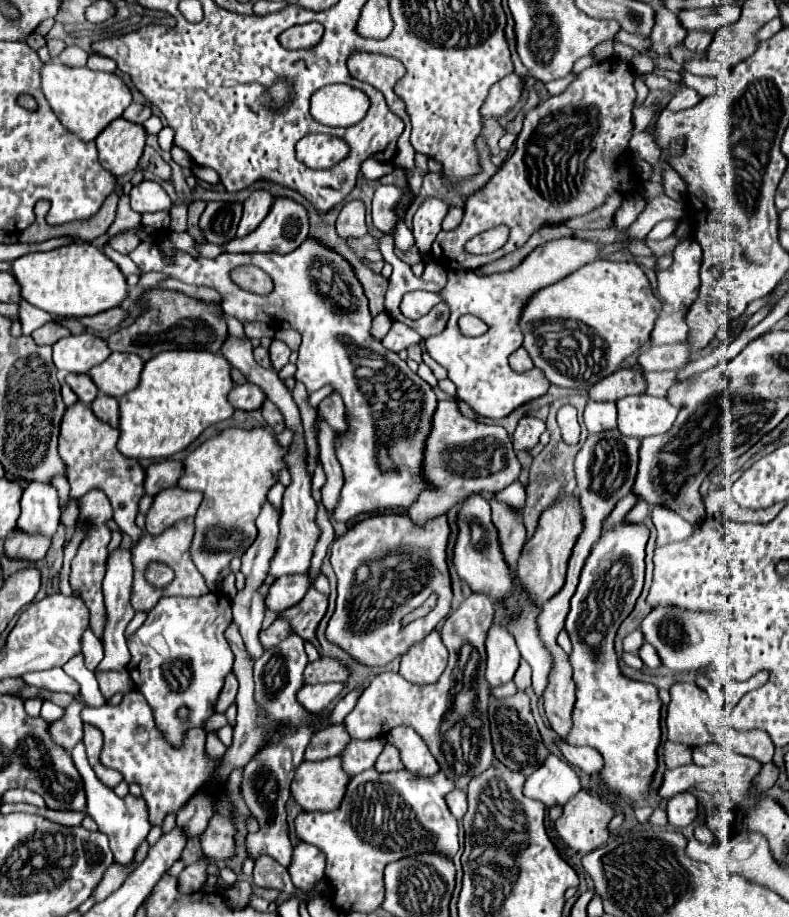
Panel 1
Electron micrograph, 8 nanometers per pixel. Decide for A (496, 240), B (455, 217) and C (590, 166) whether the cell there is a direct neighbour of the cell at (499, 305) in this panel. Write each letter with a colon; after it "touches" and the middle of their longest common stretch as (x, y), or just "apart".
A: apart
B: apart
C: touches (460, 269)

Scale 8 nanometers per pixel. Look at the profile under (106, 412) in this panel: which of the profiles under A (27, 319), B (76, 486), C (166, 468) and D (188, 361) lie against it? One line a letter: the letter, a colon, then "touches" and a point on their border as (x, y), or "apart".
A: apart
B: touches (99, 418)
C: apart
D: touches (118, 413)

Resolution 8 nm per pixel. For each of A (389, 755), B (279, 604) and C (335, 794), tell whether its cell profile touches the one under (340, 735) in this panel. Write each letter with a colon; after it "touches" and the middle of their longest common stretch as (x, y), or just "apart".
A: apart
B: apart
C: touches (323, 759)

